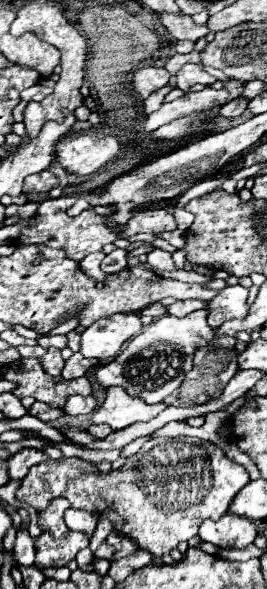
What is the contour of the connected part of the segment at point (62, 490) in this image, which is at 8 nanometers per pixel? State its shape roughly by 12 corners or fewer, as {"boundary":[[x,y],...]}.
{"boundary":[[152,438],[124,468],[32,466],[16,498],[66,498],[162,558],[250,482],[218,446]]}

